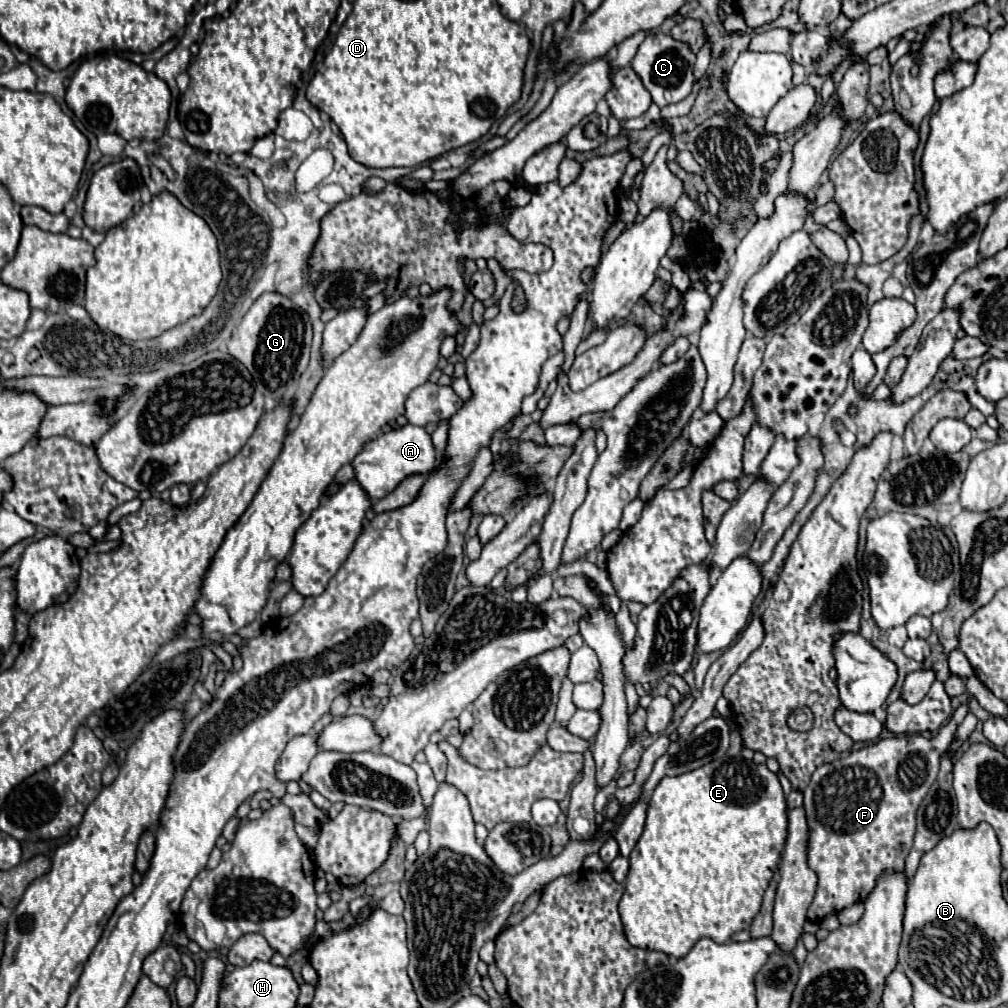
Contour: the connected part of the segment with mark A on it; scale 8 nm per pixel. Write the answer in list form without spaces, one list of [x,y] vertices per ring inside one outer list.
[[[403,425],[391,433],[385,433],[363,447],[363,451],[353,459],[355,477],[361,483],[361,487],[369,493],[373,501],[385,497],[391,493],[403,479],[411,475],[429,475],[435,473],[439,467],[439,451],[435,449],[431,437],[423,427],[415,425]]]

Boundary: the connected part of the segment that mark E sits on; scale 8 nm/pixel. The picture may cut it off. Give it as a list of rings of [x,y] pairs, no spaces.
[[[725,755],[721,761],[711,761],[701,769],[677,777],[663,777],[649,799],[645,831],[631,851],[631,869],[619,901],[625,937],[635,947],[663,951],[679,959],[701,937],[725,943],[733,933],[749,929],[761,909],[765,887],[777,869],[785,839],[785,795],[777,775],[765,765]]]

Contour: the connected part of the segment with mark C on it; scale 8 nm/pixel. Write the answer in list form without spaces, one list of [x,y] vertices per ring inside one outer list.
[[[649,33],[645,37],[645,41],[641,43],[631,65],[633,65],[635,73],[639,75],[639,79],[643,81],[645,89],[651,93],[653,103],[657,103],[659,107],[665,107],[669,103],[679,103],[691,93],[695,55],[691,53],[691,49],[685,43],[675,41],[671,35]]]

